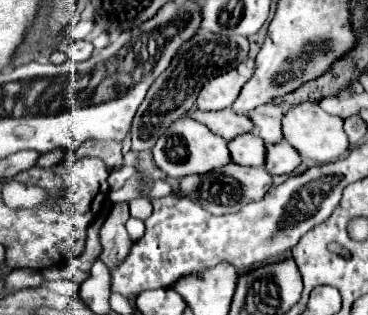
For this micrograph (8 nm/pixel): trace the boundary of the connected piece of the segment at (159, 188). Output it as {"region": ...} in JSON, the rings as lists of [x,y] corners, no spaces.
{"region":[[[152,180],[152,182],[148,182],[148,184],[154,184],[154,188],[152,188],[152,198],[156,198],[156,196],[167,196],[172,192],[180,196],[180,192],[174,191],[164,180]]]}

